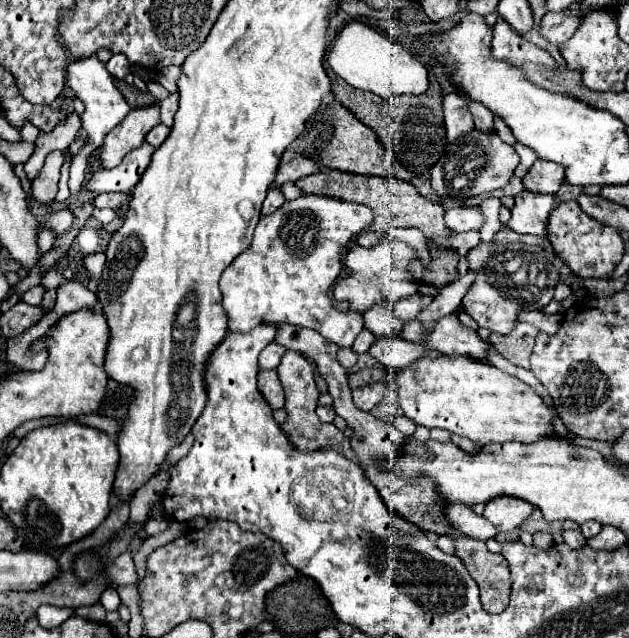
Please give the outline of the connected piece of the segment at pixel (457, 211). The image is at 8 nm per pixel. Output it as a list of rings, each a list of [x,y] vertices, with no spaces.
[[[459,205],[445,213],[445,225],[455,233],[463,233],[469,229],[479,231],[485,225],[485,215],[477,205]]]

